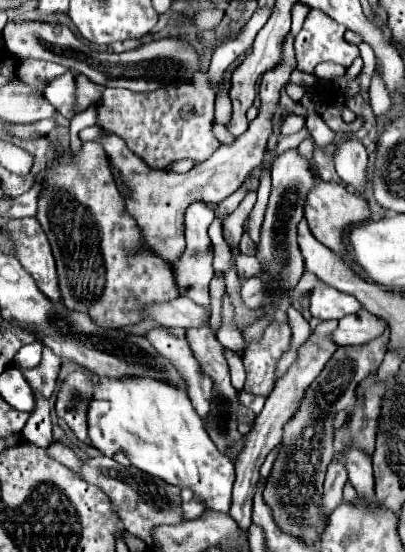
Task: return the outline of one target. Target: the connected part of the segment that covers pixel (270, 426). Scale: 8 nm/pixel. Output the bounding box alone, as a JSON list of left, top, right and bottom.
[229,321,337,529]

